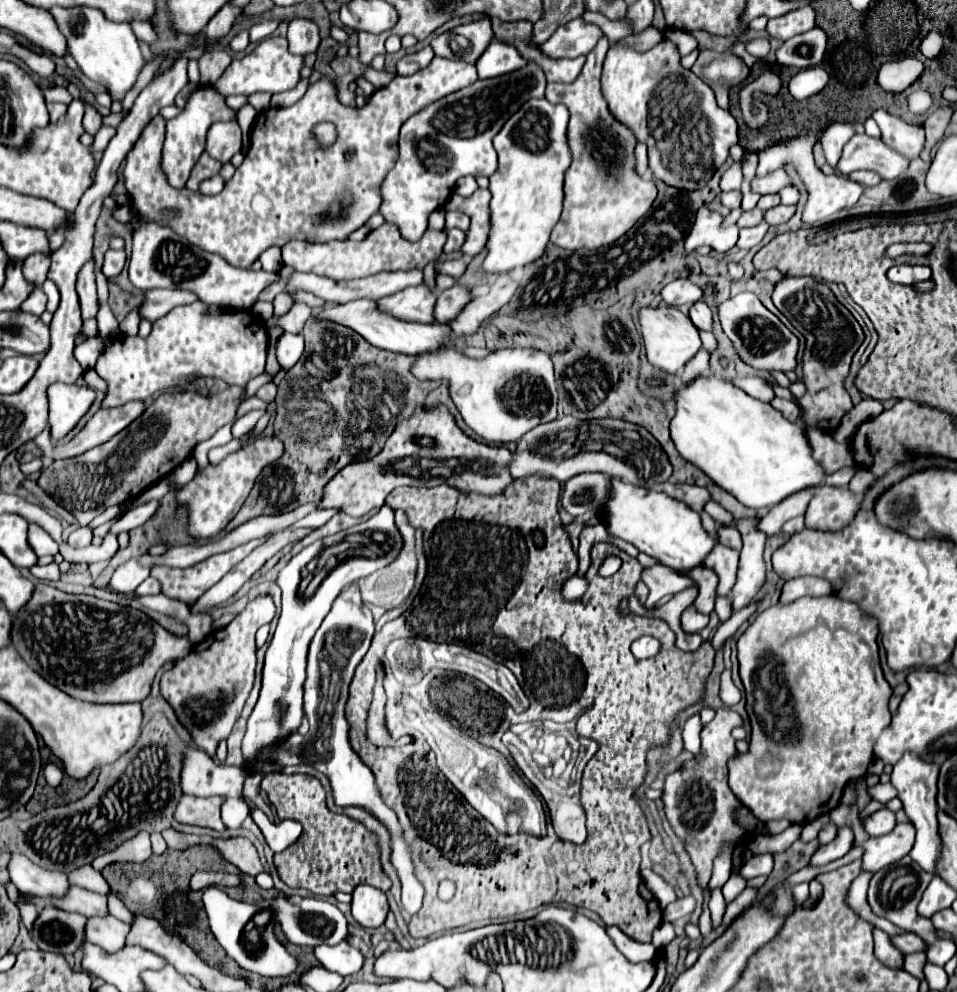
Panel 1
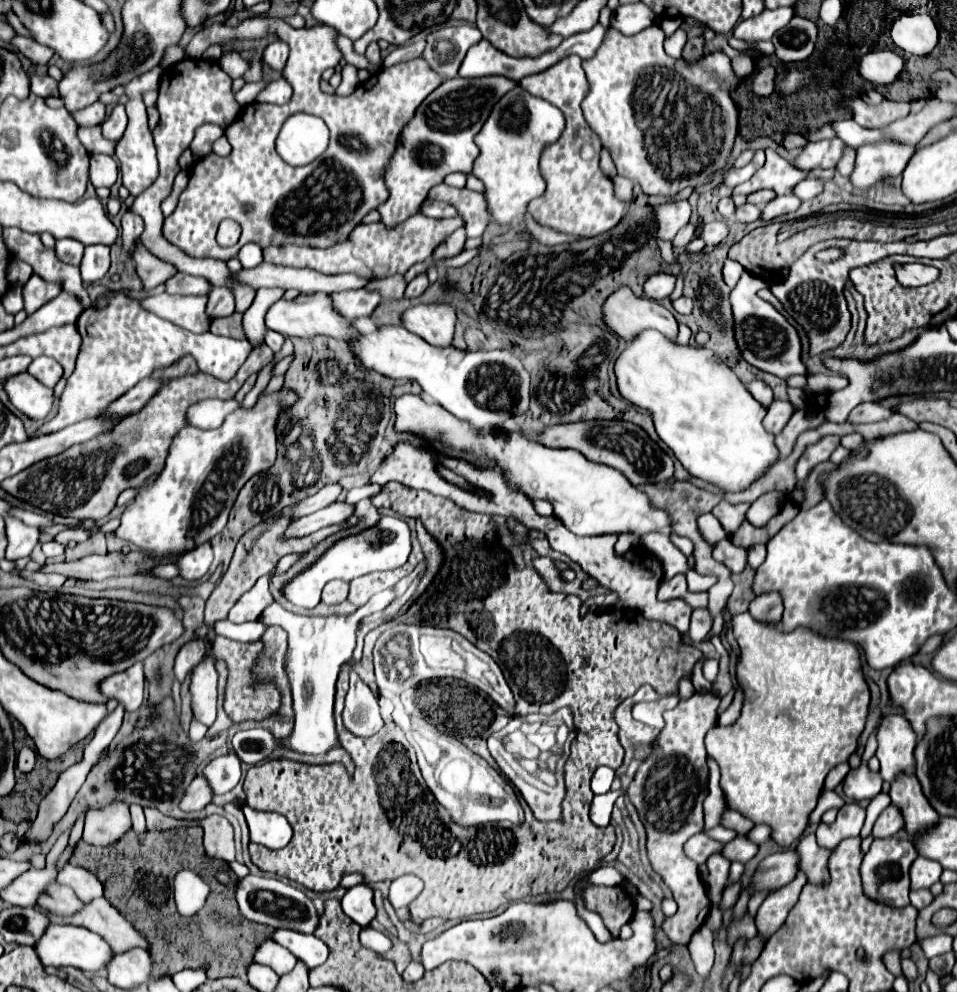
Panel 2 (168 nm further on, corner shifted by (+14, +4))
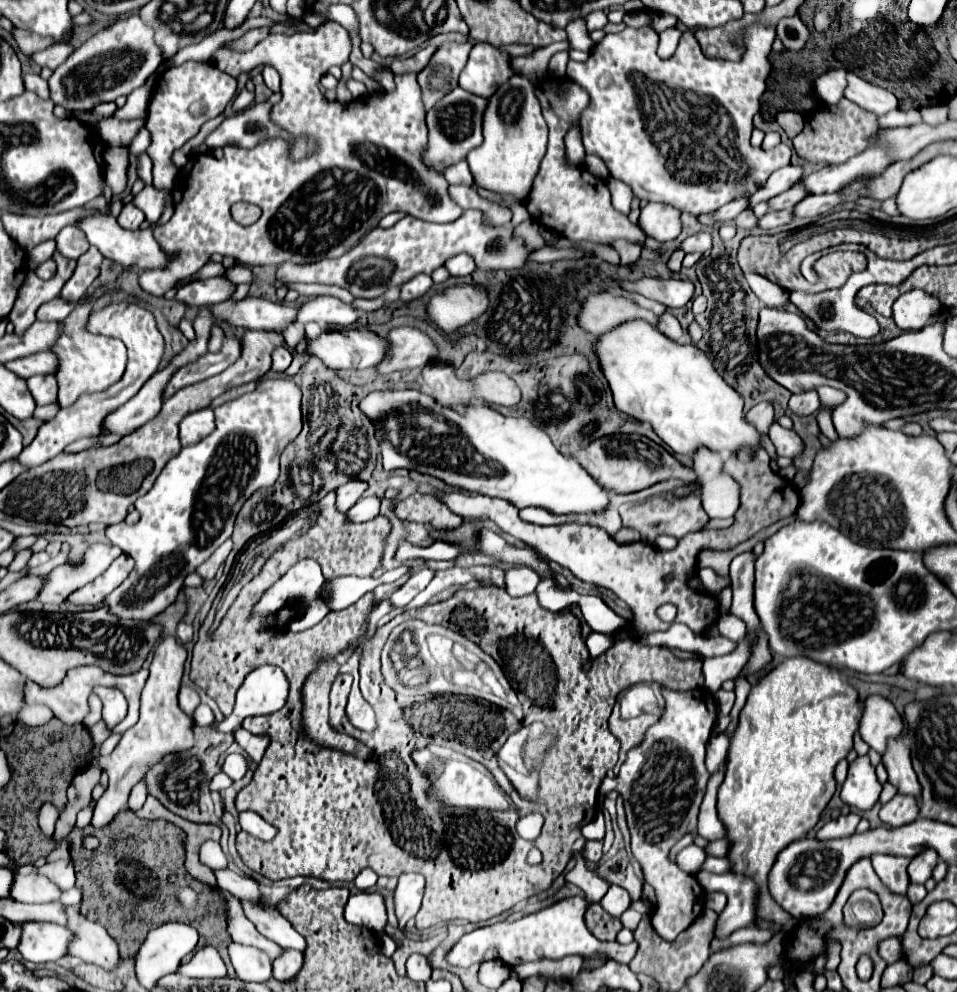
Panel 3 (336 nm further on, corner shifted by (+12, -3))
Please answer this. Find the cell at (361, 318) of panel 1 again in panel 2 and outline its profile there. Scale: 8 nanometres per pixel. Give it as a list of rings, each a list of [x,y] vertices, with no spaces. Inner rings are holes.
[[[312,293],[312,295],[298,295],[294,301],[280,299],[270,307],[266,313],[266,325],[272,331],[278,331],[286,337],[312,337],[312,335],[330,335],[334,339],[354,341],[358,337],[358,329],[352,325],[350,319],[342,317],[334,305],[332,297],[328,293]]]

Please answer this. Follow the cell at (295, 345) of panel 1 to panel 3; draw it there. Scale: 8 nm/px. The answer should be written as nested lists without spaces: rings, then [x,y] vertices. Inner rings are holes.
[[[282,346],[282,348],[274,350],[274,354],[272,354],[272,370],[284,372],[290,366],[290,362],[292,362],[292,354],[290,354],[288,348]]]

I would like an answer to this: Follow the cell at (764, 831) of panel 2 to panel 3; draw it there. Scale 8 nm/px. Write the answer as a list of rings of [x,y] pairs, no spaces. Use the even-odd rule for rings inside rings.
[[[718,840],[718,842],[708,842],[708,846],[704,848],[706,856],[726,856],[728,854],[728,840]]]

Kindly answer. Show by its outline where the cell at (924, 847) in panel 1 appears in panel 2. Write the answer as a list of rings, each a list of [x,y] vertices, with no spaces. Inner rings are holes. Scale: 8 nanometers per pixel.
[[[886,715],[878,731],[878,743],[876,757],[880,759],[880,775],[886,783],[892,783],[900,775],[908,775],[916,769],[914,749],[918,739],[904,717]]]

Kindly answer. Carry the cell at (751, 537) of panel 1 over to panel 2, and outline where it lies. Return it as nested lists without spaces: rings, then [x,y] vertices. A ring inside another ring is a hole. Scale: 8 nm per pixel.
[[[718,503],[716,509],[712,511],[714,517],[722,523],[724,531],[728,535],[734,535],[740,525],[746,521],[746,511],[750,509],[750,503],[740,503],[740,505],[732,505],[732,503]]]

